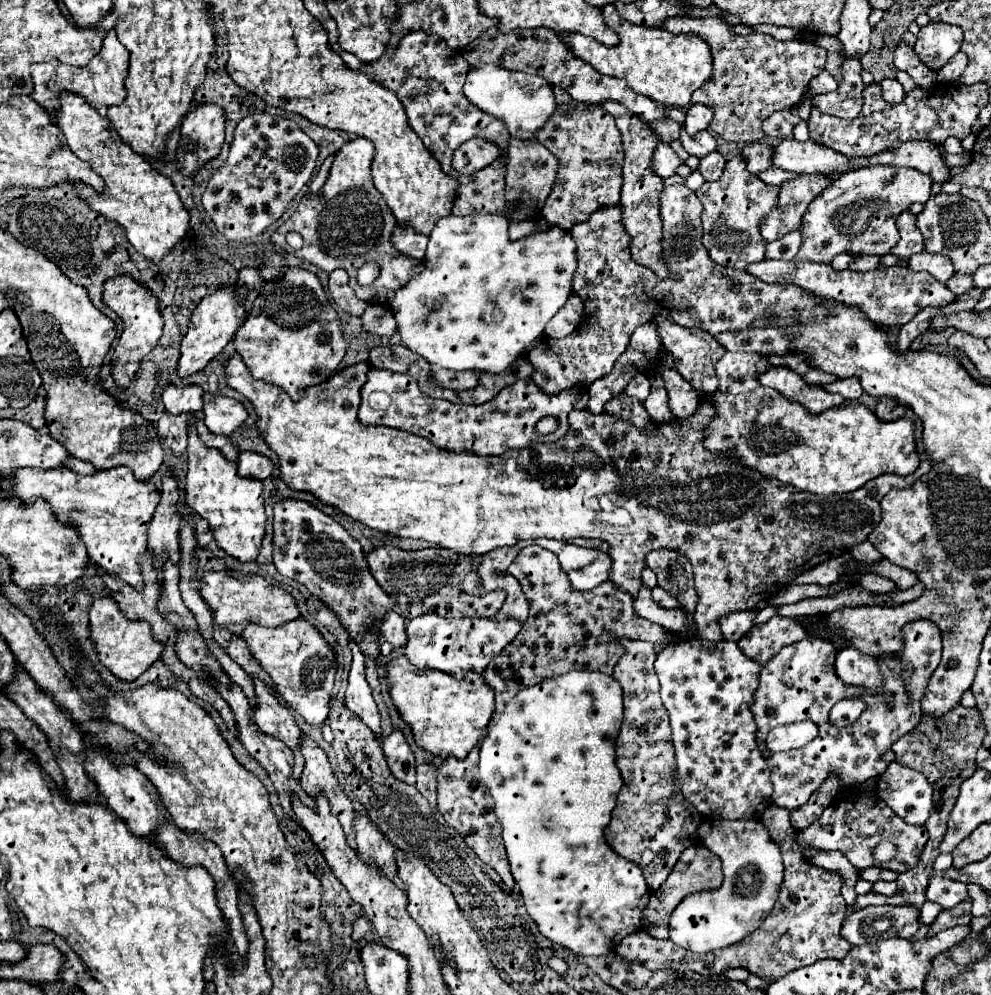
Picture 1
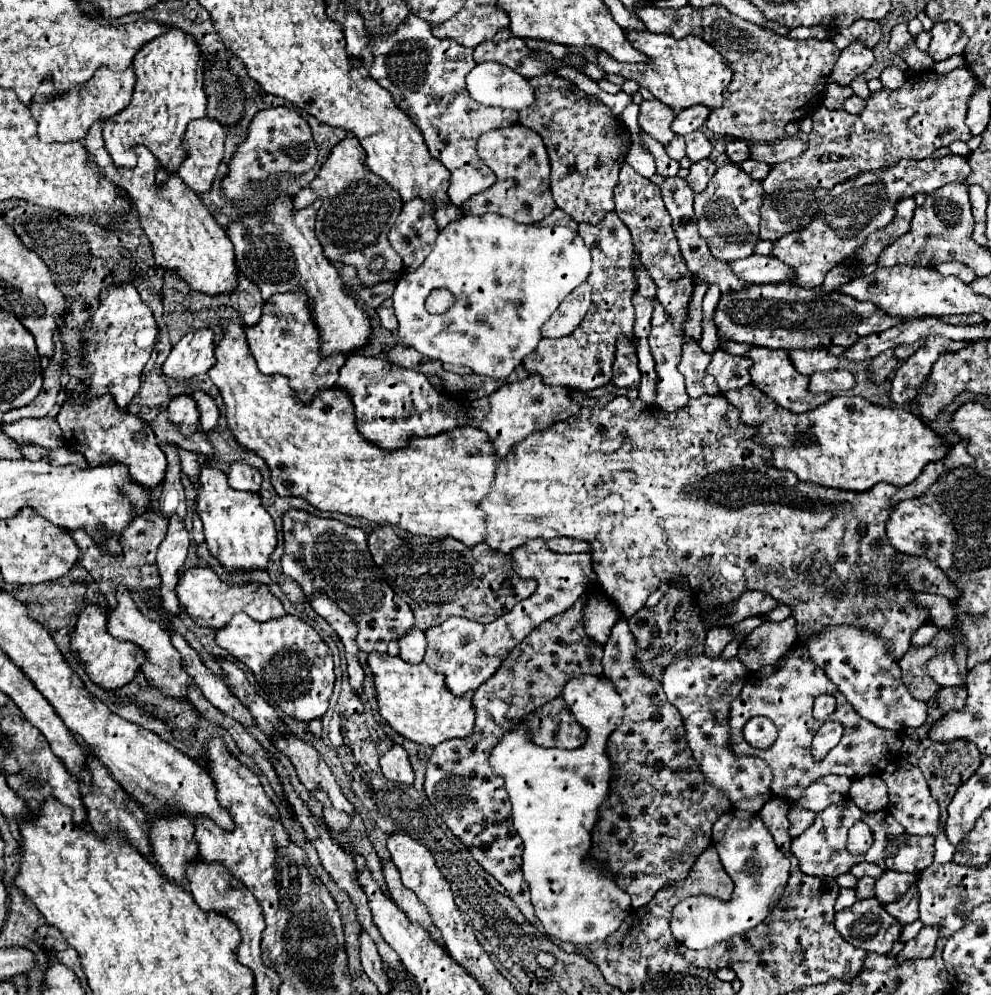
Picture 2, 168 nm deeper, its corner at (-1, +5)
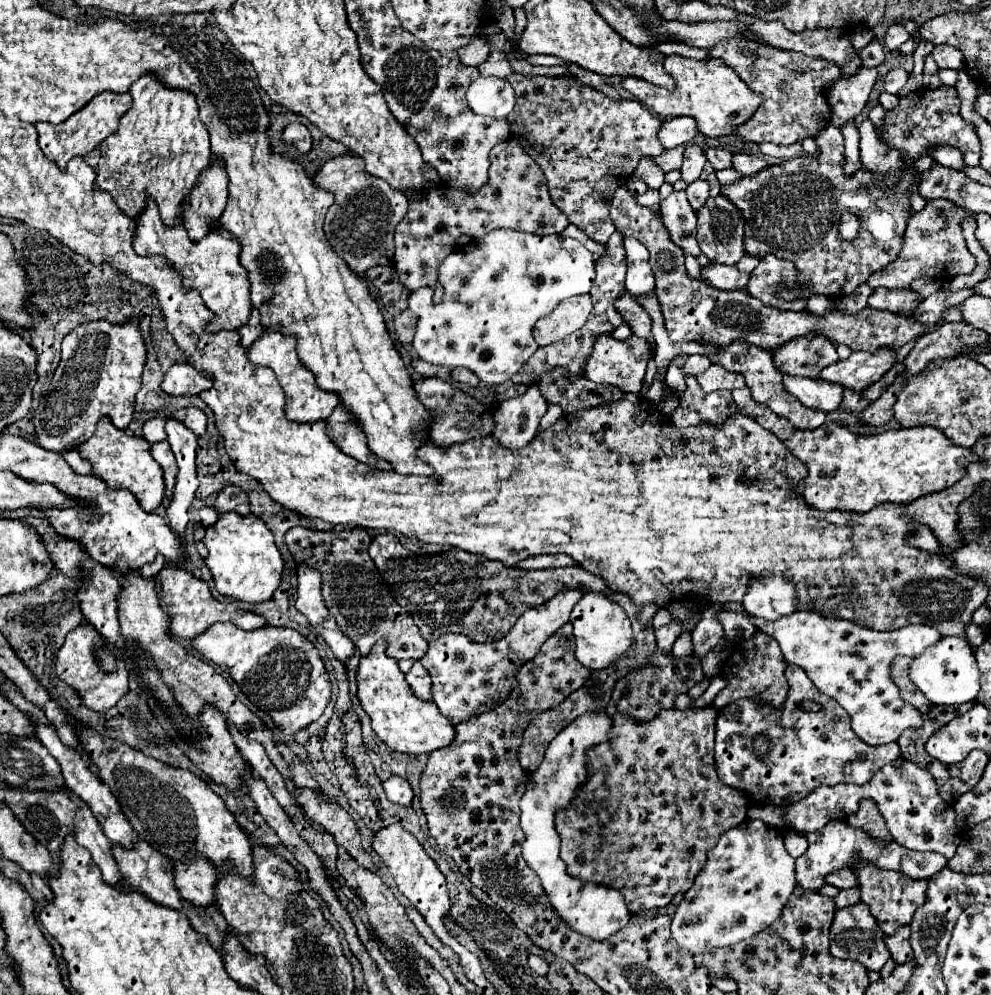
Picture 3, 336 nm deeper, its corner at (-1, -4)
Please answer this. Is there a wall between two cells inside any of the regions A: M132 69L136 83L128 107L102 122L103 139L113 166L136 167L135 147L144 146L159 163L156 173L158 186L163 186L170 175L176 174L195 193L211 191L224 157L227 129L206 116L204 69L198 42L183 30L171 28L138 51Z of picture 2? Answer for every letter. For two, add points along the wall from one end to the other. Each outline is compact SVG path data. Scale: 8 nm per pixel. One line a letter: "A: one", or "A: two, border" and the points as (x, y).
A: two, border (206, 116), (193, 119), (186, 127), (181, 146), (187, 153), (176, 173)

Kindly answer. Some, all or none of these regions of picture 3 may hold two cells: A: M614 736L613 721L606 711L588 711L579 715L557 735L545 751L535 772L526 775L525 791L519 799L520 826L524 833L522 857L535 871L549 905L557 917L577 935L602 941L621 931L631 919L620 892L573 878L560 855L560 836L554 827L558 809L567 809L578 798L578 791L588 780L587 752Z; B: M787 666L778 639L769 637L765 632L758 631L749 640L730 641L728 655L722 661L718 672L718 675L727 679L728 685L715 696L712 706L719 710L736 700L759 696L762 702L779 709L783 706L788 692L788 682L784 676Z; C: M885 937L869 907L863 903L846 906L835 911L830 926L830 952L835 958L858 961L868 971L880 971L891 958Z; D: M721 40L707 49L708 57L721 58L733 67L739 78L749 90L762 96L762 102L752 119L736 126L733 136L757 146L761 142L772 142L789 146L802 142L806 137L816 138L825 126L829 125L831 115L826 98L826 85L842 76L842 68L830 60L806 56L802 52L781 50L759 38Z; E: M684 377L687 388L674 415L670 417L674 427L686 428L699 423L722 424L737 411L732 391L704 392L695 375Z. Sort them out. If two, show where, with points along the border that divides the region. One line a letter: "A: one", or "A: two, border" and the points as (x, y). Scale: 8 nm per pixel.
A: one
B: one
C: one
D: one
E: one

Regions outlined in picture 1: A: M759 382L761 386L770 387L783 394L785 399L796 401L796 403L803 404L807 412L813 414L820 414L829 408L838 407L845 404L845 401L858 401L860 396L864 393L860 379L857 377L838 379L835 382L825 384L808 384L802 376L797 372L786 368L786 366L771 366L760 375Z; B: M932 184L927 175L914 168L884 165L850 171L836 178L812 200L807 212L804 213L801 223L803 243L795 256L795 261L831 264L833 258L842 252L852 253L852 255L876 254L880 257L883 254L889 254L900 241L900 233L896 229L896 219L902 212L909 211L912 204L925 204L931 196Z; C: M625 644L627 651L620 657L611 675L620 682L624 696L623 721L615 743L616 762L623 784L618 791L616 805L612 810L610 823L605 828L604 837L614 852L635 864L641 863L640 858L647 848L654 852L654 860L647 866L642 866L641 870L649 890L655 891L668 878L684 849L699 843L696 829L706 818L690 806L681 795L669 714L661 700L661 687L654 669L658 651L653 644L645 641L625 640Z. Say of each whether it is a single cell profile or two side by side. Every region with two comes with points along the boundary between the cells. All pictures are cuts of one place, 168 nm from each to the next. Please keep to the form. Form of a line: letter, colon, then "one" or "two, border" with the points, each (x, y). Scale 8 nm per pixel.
A: two, border (824, 386), (827, 391), (839, 393), (845, 400)
B: one
C: one

